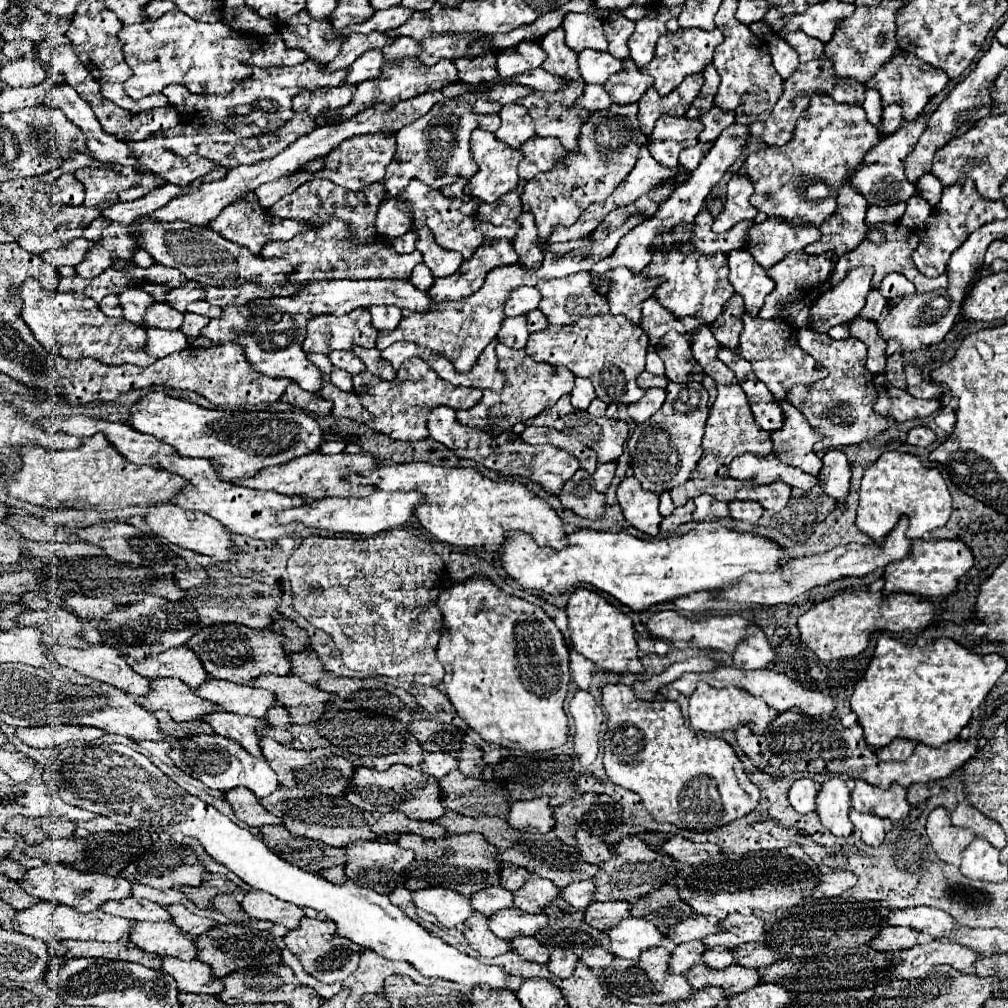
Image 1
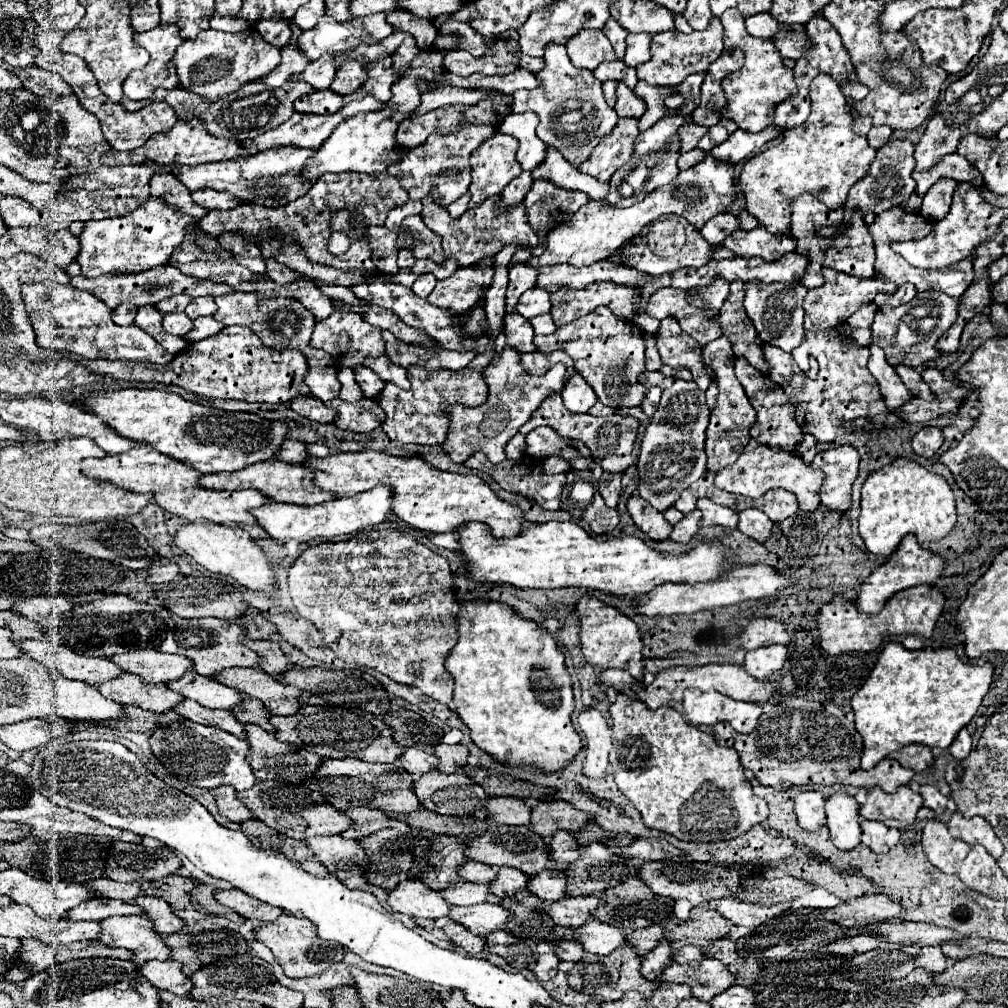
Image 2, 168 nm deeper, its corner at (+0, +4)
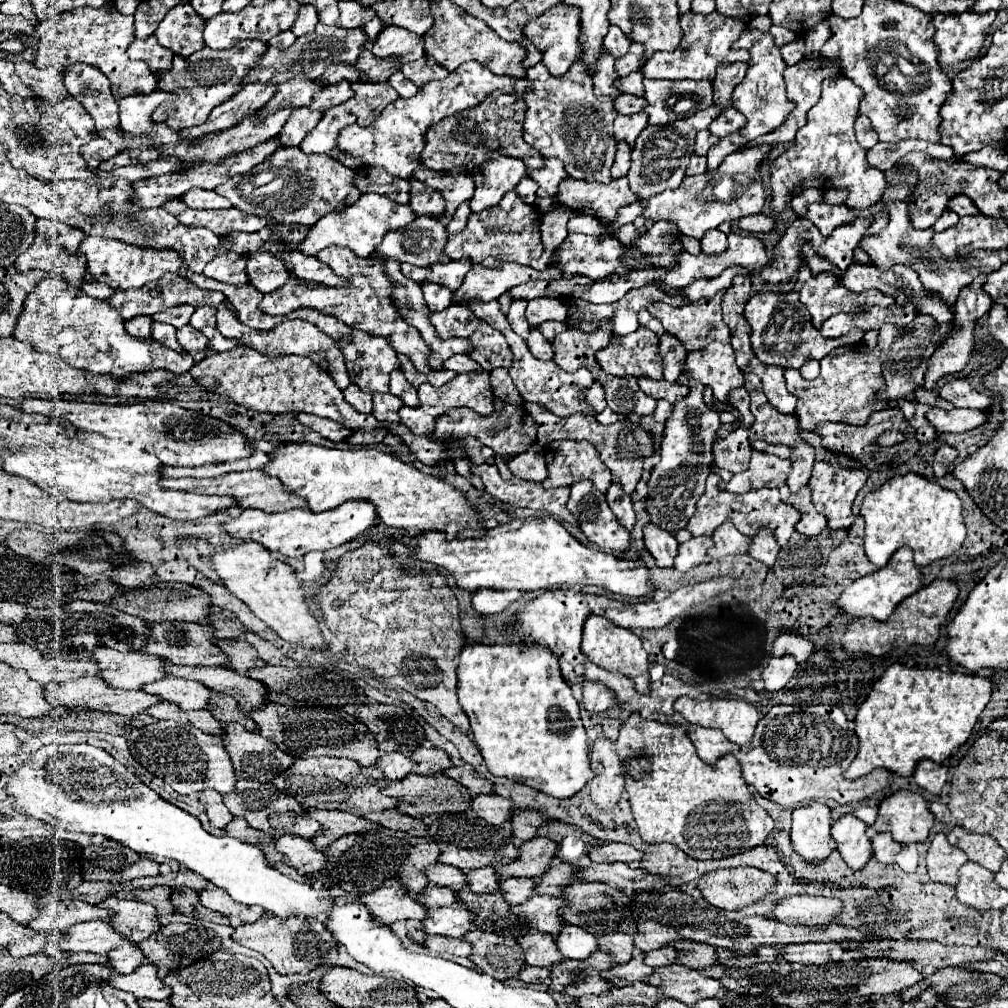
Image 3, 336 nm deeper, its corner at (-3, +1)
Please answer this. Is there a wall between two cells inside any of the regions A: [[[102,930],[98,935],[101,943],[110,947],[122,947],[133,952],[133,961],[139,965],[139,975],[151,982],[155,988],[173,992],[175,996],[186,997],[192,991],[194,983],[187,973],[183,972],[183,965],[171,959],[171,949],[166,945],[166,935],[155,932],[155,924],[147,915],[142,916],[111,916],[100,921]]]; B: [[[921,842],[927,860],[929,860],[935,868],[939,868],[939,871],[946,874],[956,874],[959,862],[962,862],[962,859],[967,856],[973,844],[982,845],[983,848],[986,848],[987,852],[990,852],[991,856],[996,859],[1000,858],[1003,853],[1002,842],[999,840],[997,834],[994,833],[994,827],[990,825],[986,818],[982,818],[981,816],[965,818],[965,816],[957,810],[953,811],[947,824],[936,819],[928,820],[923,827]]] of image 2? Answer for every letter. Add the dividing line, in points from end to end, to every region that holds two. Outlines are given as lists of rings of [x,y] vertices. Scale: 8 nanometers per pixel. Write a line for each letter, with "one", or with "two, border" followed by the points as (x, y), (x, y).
A: two, border (170, 959), (154, 958), (140, 966)
B: two, border (947, 824), (948, 831), (955, 838), (963, 839), (971, 844)

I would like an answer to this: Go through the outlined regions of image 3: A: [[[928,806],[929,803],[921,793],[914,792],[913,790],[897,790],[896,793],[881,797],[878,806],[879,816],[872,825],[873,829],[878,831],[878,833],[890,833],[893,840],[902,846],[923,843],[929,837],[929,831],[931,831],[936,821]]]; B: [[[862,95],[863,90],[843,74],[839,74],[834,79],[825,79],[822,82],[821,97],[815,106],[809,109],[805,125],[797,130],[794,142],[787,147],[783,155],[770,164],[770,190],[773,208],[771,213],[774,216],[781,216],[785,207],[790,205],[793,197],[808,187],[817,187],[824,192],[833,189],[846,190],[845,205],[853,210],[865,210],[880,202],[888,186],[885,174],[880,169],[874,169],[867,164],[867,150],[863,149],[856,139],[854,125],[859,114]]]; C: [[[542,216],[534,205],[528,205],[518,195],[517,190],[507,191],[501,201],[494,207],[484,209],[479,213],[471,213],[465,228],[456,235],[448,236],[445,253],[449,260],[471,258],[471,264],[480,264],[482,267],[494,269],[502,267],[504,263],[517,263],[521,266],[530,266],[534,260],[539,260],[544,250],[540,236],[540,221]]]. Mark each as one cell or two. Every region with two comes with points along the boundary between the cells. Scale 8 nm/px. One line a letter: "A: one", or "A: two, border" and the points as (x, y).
A: one
B: one
C: one

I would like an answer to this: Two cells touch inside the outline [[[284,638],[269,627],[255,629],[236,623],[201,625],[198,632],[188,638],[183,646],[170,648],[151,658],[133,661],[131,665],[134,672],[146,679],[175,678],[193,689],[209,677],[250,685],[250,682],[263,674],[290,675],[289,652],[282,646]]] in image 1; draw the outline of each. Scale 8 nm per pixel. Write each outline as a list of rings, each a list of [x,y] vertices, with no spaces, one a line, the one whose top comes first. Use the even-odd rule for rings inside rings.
[[[236,623],[201,625],[198,632],[184,643],[199,658],[207,676],[241,685],[250,685],[255,678],[267,673],[290,675],[288,651],[282,646],[285,636],[267,628],[248,628]]]
[[[184,645],[170,648],[151,658],[133,661],[131,665],[134,672],[146,679],[175,678],[193,689],[209,679],[199,658]]]

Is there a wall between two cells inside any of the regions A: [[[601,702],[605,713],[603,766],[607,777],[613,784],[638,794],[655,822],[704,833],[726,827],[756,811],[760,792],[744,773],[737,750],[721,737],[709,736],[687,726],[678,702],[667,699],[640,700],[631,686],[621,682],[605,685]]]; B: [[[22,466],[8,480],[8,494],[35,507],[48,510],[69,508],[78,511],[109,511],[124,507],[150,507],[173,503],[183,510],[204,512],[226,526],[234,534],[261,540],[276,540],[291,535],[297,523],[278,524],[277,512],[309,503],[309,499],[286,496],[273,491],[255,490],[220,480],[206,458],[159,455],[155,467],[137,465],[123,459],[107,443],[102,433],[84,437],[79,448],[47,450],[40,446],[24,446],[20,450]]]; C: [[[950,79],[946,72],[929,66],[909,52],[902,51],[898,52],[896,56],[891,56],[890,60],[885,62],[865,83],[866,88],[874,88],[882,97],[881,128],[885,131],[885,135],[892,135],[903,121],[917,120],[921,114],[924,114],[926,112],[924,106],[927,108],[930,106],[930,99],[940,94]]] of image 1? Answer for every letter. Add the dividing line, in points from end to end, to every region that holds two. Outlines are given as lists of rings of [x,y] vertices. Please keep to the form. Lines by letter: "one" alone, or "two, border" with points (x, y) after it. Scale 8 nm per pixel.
A: one
B: two, border (156, 466), (158, 465), (163, 470), (175, 474), (186, 481), (170, 500), (171, 502)
C: two, border (883, 108), (891, 103), (895, 103), (901, 108), (903, 120)

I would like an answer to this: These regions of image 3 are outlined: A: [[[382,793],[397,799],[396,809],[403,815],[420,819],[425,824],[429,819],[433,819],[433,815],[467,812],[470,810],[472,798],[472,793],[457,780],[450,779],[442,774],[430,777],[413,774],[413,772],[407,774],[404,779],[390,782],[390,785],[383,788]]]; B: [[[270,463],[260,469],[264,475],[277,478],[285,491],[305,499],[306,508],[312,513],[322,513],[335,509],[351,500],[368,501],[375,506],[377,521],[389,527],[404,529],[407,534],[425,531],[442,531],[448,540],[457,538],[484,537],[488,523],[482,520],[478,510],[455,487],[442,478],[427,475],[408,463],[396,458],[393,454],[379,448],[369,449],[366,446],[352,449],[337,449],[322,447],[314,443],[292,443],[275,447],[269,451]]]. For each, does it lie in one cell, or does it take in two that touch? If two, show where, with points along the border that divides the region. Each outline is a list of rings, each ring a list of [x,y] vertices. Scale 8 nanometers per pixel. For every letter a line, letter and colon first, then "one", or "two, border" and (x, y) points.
A: one
B: one

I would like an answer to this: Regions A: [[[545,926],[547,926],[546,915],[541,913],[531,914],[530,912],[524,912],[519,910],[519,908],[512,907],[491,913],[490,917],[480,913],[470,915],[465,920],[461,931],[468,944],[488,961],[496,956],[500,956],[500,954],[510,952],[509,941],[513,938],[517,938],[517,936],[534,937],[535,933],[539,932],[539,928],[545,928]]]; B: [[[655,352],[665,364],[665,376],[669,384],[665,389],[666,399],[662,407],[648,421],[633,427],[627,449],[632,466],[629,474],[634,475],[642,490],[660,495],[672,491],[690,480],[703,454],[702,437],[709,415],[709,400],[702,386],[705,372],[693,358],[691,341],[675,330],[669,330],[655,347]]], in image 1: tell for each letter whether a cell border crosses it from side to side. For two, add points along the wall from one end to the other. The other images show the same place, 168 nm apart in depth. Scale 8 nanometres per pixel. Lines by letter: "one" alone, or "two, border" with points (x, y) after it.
A: two, border (487, 917), (486, 925), (499, 938), (508, 941)
B: two, border (669, 381), (685, 382), (694, 380), (701, 383)

